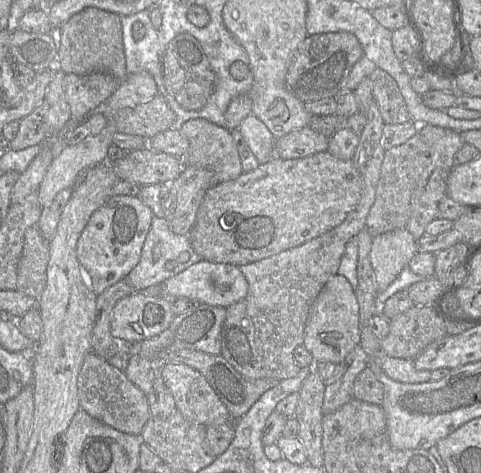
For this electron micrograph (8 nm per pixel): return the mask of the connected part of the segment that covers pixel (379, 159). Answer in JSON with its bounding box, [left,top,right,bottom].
[220,100,386,380]

